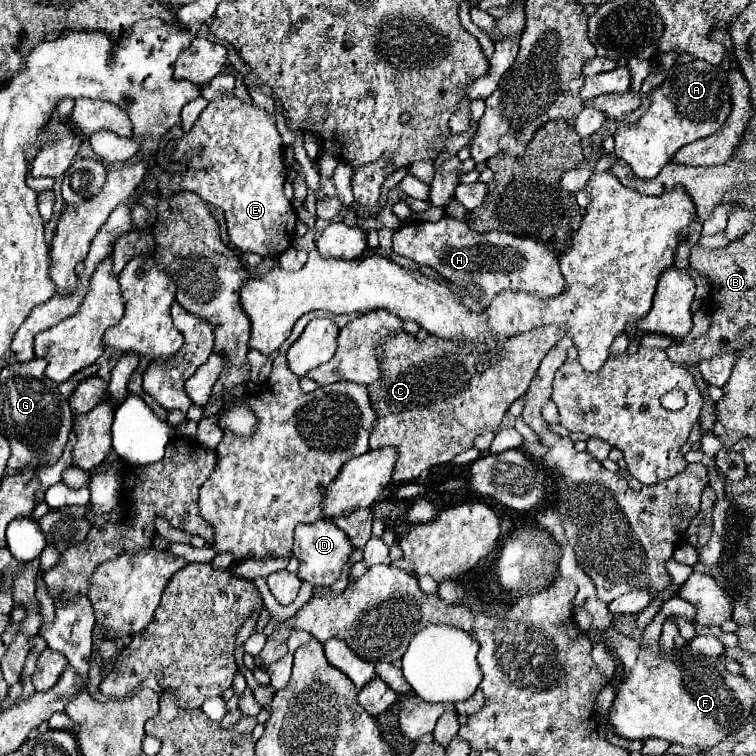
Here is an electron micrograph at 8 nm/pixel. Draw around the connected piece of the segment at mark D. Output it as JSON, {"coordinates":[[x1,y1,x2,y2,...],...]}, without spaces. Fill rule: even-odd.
{"coordinates":[[319,520,315,524,301,524,295,528,295,542,293,542,293,556,299,560,299,572,297,576,303,582,309,582,311,586,331,586,339,574,345,562,349,560,353,552,353,546,349,544,349,538,343,530,339,530,331,520]]}

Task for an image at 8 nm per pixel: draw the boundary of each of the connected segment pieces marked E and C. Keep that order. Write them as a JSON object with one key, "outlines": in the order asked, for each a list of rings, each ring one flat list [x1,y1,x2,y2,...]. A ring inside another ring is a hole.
{"outlines":[[[223,94,209,102,201,112,193,128,183,134,183,138,173,140,171,148,165,152,171,164,179,168,165,168,157,164,161,172,169,176,179,176,179,190,189,190,199,194,205,202,221,208,227,222,227,232,231,244,243,252,253,252,259,256,279,256,285,252,295,236,295,208,283,194,283,184,287,182,287,166,283,162,283,140,275,128,275,116,257,106,251,100,239,100,235,94]],[[561,326,533,328,525,334,501,340,501,354,495,350,483,350,477,344,443,340,437,336,427,336,423,342,419,342,413,334,407,332,397,332,385,338,381,344,377,344,377,362,381,378,371,386,367,386,371,408,377,414,377,422,369,438,369,450,381,450,387,446,395,448,397,462,393,468,391,482,393,484,415,482,423,470,445,464,457,454,471,448,475,436,481,430,495,432,501,424,503,414,509,410,511,402,527,392,541,360,563,336,565,328],[477,364,483,364,485,368,479,372]]]}

